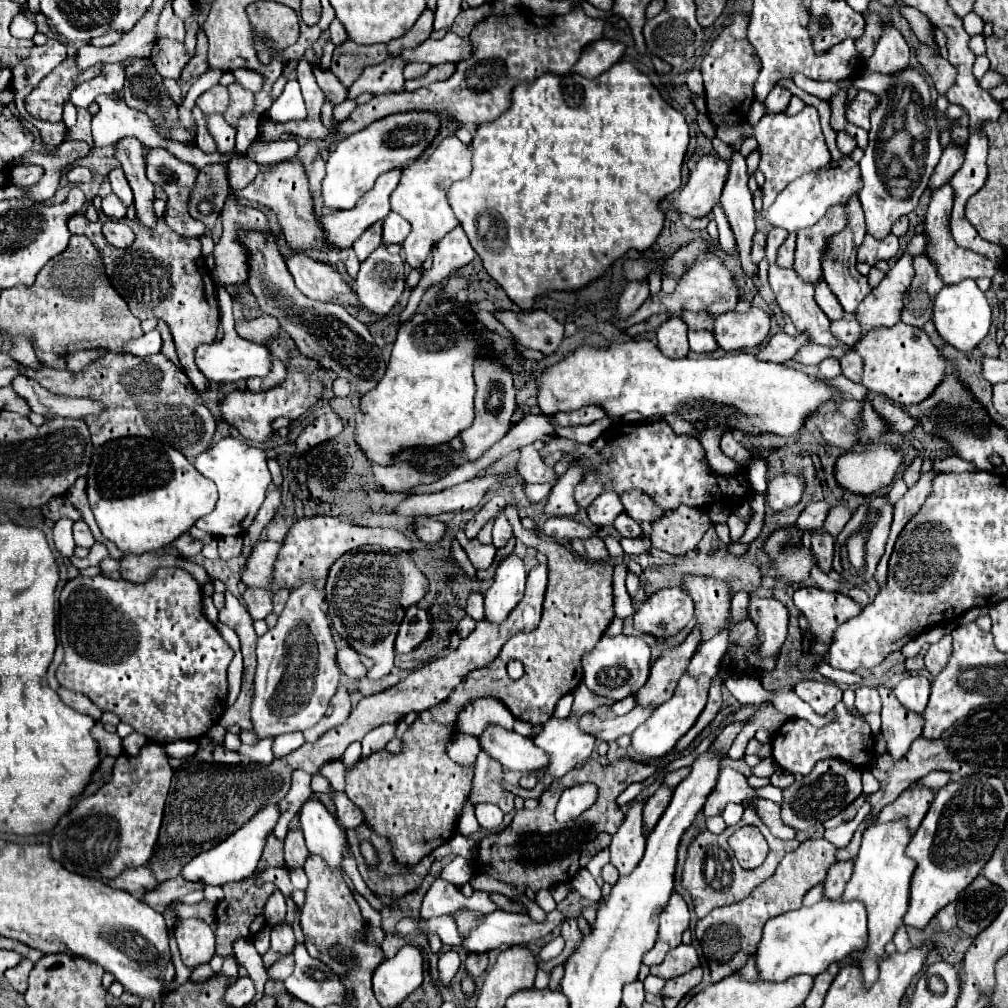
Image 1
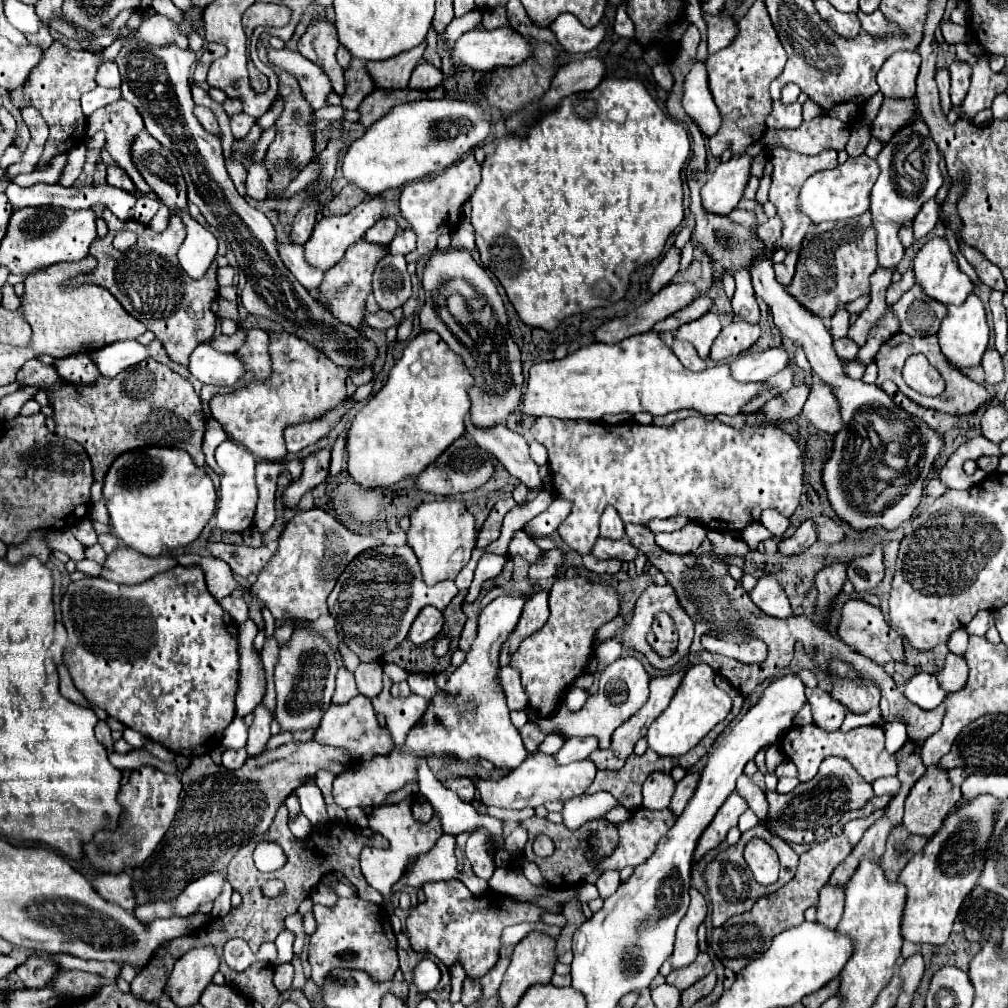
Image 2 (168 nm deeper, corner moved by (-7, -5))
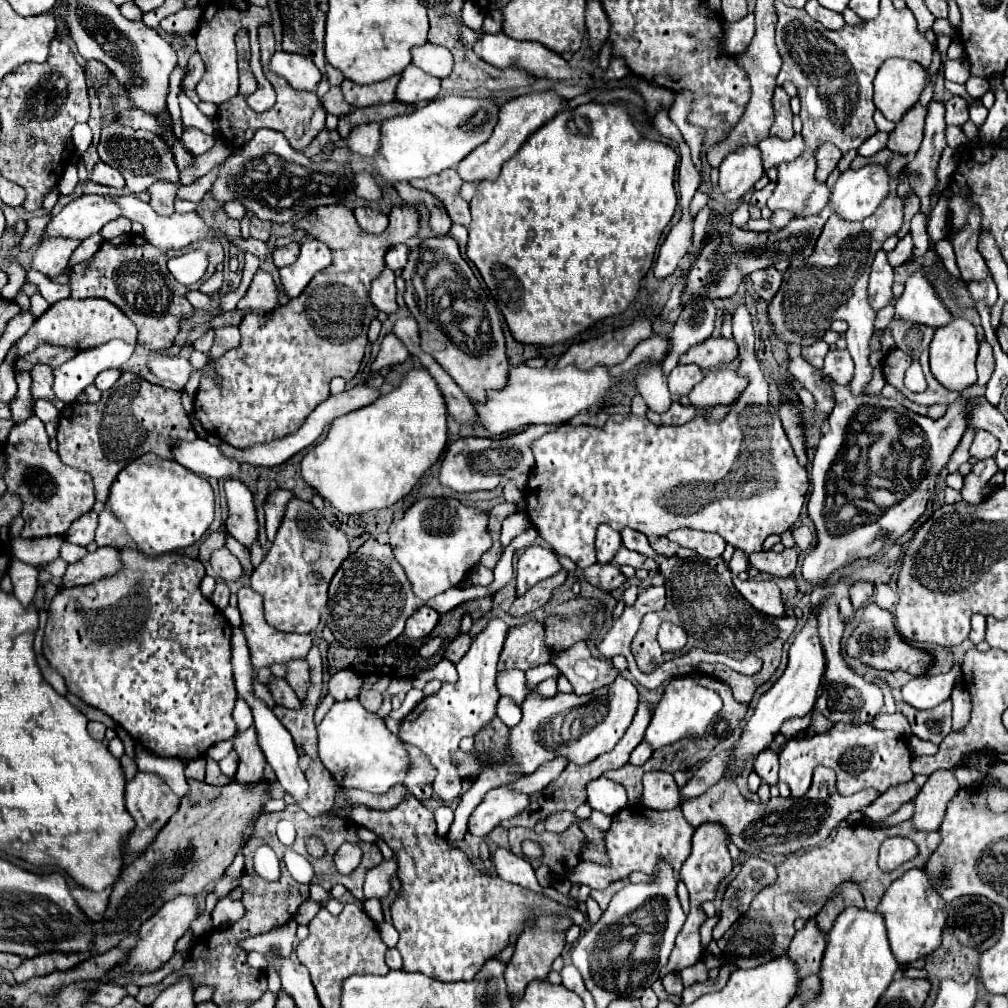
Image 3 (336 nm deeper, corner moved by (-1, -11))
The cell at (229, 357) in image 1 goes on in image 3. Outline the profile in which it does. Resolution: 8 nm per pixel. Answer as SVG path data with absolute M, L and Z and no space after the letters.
M155 355L149 359L149 369L165 381L173 381L179 387L185 387L189 377L193 375L193 367L189 359L185 357L167 357L167 355Z

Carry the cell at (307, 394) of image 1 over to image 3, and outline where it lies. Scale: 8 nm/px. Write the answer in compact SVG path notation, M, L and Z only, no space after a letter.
M345 205L317 207L317 209L313 209L307 217L299 219L299 221L297 221L297 229L305 229L305 231L307 231L309 235L313 235L315 239L323 241L323 243L333 251L333 263L331 263L327 269L319 271L319 273L311 279L311 283L305 287L305 291L303 291L299 297L291 299L287 305L283 305L283 307L279 307L277 311L273 311L273 313L269 313L269 315L263 315L263 317L261 317L261 315L255 315L255 313L249 313L249 315L243 317L243 321L241 321L241 325L239 325L239 329L241 329L241 347L237 347L237 349L233 349L233 351L227 351L223 357L219 357L219 359L213 361L215 371L217 371L217 377L223 381L221 387L215 385L215 379L213 379L213 377L203 377L203 379L201 379L199 391L197 391L197 395L195 395L195 417L201 421L201 425L203 425L211 435L225 435L225 439L219 437L219 439L225 441L225 443L229 443L229 445L233 445L233 447L237 447L237 449L249 449L249 447L253 447L253 445L257 445L257 443L267 443L267 441L273 441L273 439L281 439L281 437L289 435L291 431L299 429L301 423L303 423L303 419L307 419L307 415L309 415L321 401L325 401L325 399L329 397L329 383L331 383L333 377L355 377L357 371L359 371L361 359L363 359L363 349L365 349L365 343L367 343L367 329L369 329L369 323L371 323L373 317L377 317L377 309L375 309L373 303L369 301L369 285L371 285L371 281L379 275L379 271L383 271L383 267L385 267L385 253L389 251L389 247L399 245L399 243L405 243L407 239L411 239L411 237L417 233L417 219L419 219L419 213L417 213L413 207L395 207L395 209L389 213L389 227L387 227L381 235L369 235L369 233L361 231L359 225L357 225L357 221L355 221L355 217L353 217L353 211L347 209Z

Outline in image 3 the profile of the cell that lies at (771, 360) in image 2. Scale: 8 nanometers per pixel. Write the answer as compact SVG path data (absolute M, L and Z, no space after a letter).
M719 367L715 371L709 371L687 397L697 407L711 407L719 403L727 405L733 403L745 391L745 385L747 379L743 379L737 369Z

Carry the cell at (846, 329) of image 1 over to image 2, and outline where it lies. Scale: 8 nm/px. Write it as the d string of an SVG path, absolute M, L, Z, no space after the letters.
M843 337L843 339L833 341L833 347L835 347L835 353L837 353L843 361L853 361L853 359L857 357L857 351L859 351L859 347L857 347L849 337Z

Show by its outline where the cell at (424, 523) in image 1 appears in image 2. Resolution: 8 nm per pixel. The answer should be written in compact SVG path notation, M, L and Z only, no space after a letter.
M433 501L423 503L411 513L411 525L407 531L407 545L415 551L421 575L427 585L435 585L445 579L455 579L459 571L469 563L475 549L477 529L475 517L467 511L463 501Z

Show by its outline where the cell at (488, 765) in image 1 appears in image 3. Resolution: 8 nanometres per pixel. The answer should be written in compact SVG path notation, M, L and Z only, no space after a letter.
M647 701L639 703L639 709L637 709L637 713L635 713L633 723L629 725L629 729L625 731L625 735L621 737L621 741L615 745L613 751L599 755L597 759L593 759L593 761L587 763L585 767L579 767L579 765L575 765L575 763L569 763L567 769L559 775L559 779L555 779L555 781L553 781L549 787L545 787L543 791L537 791L537 793L531 795L531 805L529 805L523 813L519 813L519 817L513 817L513 819L509 819L509 821L503 821L501 827L505 827L505 829L509 829L509 827L533 827L537 821L544 821L549 815L557 811L563 811L563 809L565 809L565 811L575 811L579 805L583 805L583 803L587 801L585 785L587 785L589 781L599 779L601 773L605 773L605 771L609 771L609 769L619 769L619 767L623 767L623 765L629 761L631 751L643 741L645 729L647 729L651 717L653 717L653 705L647 703Z

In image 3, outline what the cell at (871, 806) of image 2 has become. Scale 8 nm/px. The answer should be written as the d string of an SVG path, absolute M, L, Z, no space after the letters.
M909 781L909 783L903 783L903 785L895 785L891 789L887 789L885 793L879 795L879 799L875 799L871 805L867 805L861 813L865 819L873 819L873 821L879 821L891 813L895 813L903 803L911 801L911 797L919 791L919 787Z

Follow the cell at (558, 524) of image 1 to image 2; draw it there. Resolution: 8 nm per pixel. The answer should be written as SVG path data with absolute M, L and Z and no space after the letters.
M603 537L597 539L597 545L593 547L593 555L597 559L619 559L619 561L635 561L637 557L637 549L631 545L629 539L621 539L621 541L605 541Z

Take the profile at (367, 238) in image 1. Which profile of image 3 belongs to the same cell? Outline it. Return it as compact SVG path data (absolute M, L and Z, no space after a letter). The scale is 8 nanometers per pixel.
M357 207L355 209L355 219L363 231L369 231L371 235L379 235L387 229L387 215L373 211L369 207Z

